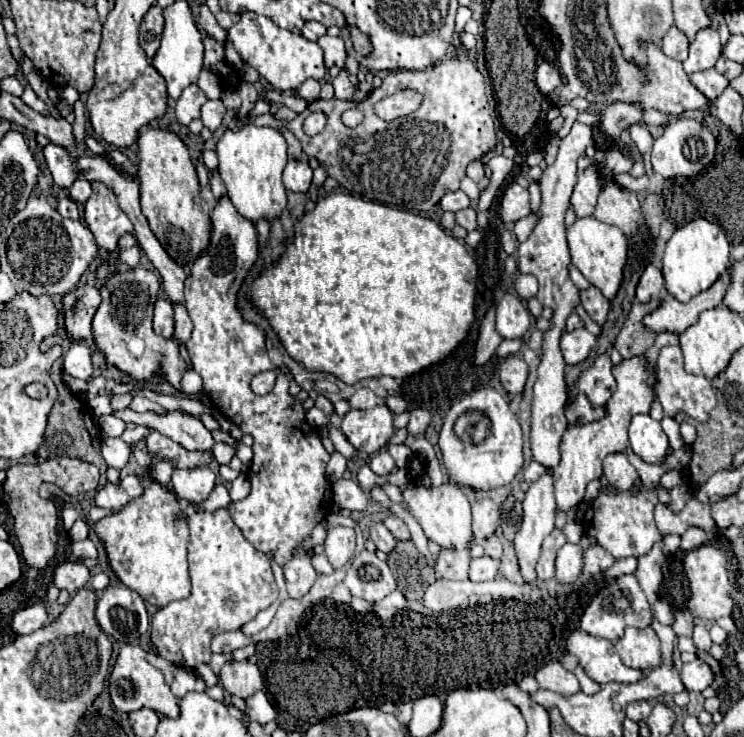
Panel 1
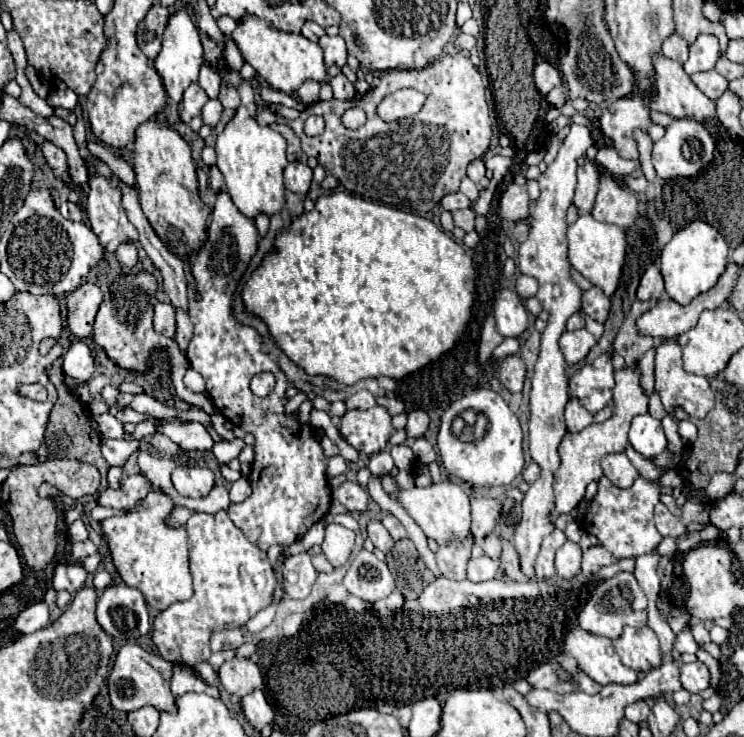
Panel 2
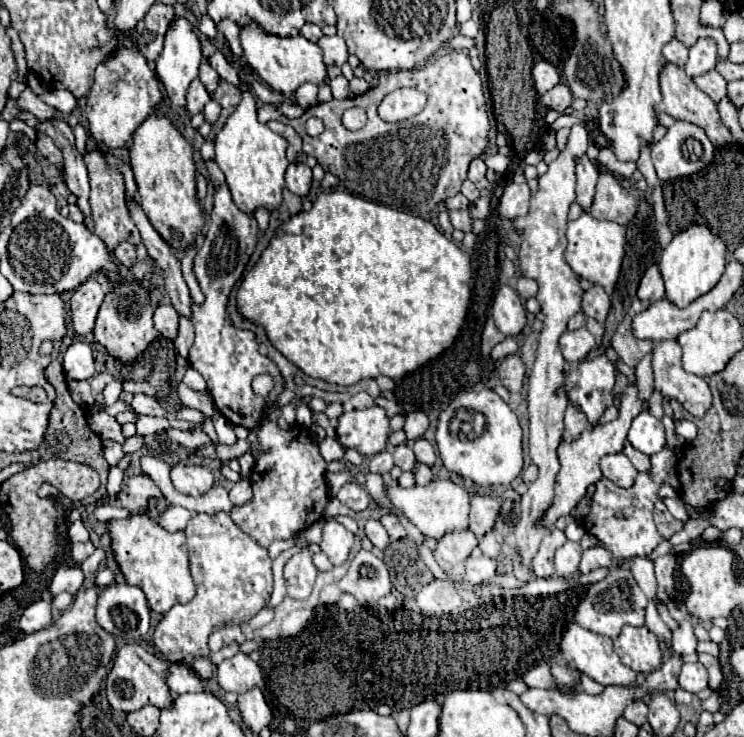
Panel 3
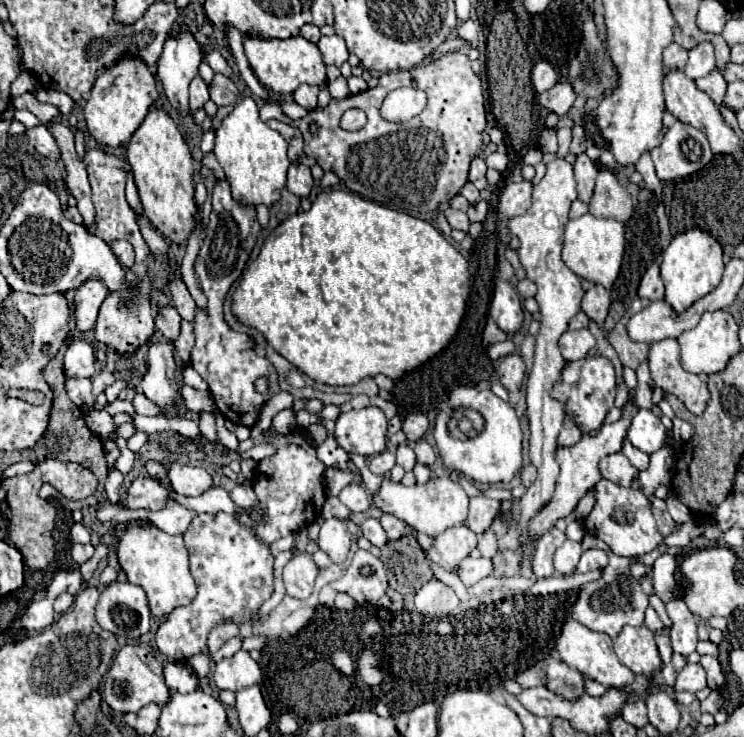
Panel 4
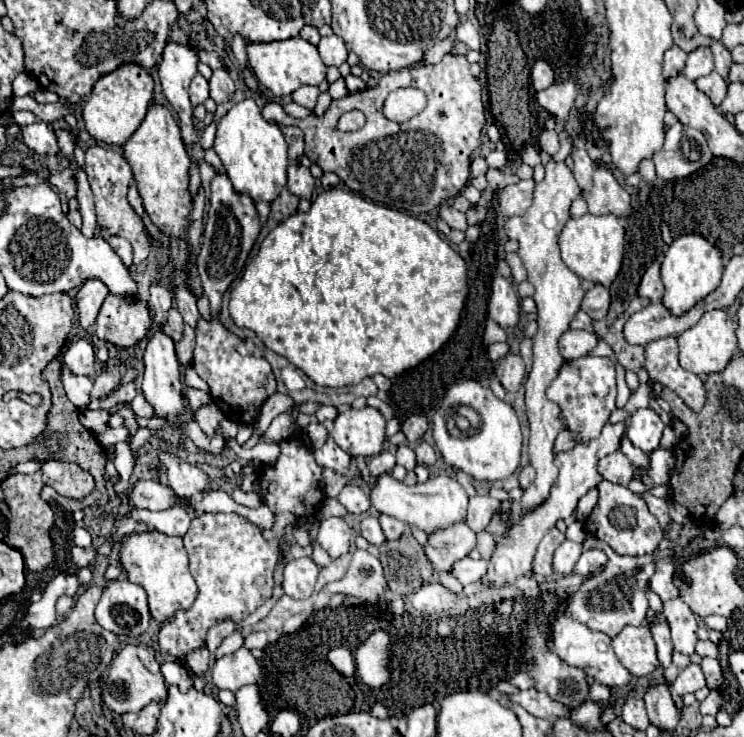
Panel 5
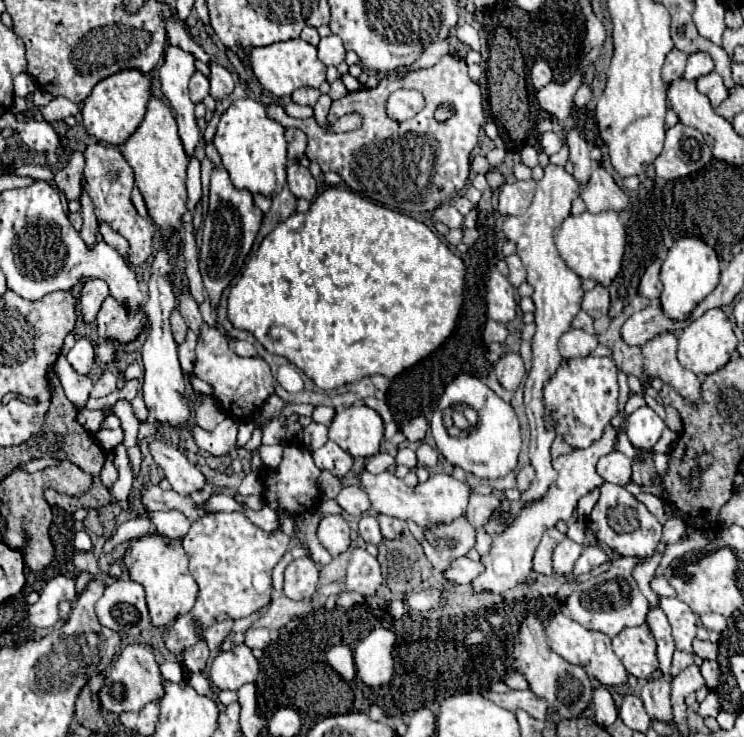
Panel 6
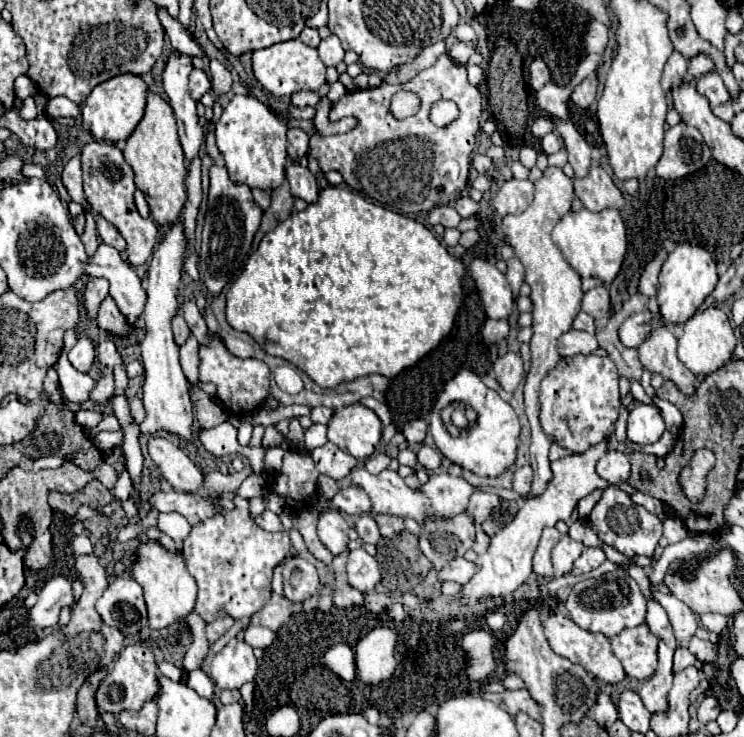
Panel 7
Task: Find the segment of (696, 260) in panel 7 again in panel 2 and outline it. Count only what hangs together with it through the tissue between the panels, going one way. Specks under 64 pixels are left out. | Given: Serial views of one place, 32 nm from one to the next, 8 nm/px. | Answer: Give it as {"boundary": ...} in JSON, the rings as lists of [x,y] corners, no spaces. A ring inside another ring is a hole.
{"boundary":[[[694,220],[682,230],[678,230],[672,236],[672,240],[664,246],[660,270],[666,282],[668,296],[678,304],[686,306],[690,304],[692,298],[710,290],[716,284],[720,274],[726,270],[726,264],[728,264],[728,244],[724,236],[708,222]]]}

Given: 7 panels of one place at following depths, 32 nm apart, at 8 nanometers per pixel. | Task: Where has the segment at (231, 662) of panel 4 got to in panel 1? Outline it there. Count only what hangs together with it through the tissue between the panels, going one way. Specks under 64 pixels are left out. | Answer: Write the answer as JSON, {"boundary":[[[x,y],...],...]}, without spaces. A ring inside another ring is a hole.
{"boundary":[[[226,662],[220,670],[220,682],[228,694],[250,698],[254,692],[264,688],[258,666],[250,662]]]}

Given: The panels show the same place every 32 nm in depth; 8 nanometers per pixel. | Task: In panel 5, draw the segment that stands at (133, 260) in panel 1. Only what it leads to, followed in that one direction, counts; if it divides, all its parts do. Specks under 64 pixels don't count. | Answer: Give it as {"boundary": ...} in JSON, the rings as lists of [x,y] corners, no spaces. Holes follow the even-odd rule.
{"boundary":[[[114,236],[114,238],[108,240],[108,244],[110,244],[112,250],[120,256],[120,260],[124,260],[126,266],[132,266],[132,246],[128,244],[128,240]]]}

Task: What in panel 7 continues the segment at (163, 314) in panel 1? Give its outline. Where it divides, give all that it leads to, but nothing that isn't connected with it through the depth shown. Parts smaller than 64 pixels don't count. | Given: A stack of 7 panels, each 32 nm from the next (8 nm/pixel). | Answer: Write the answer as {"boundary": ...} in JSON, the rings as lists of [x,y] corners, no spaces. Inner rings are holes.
{"boundary":[[[176,314],[172,318],[172,332],[174,332],[174,340],[176,340],[178,346],[182,346],[186,342],[186,338],[190,336],[190,328],[188,328],[186,320],[180,314]]]}

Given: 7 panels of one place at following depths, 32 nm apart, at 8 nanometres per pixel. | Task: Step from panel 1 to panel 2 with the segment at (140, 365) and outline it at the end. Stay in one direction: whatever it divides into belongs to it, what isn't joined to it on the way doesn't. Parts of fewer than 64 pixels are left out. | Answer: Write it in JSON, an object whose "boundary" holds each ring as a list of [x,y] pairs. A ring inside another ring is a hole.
{"boundary":[[[136,272],[136,274],[122,274],[122,276],[116,276],[106,292],[104,292],[104,300],[98,308],[98,314],[94,318],[94,330],[92,330],[92,336],[94,336],[94,342],[98,346],[104,348],[106,356],[118,364],[120,368],[124,370],[130,370],[130,372],[136,372],[136,374],[146,374],[154,362],[152,354],[154,352],[164,352],[166,350],[166,360],[170,364],[170,380],[176,388],[176,394],[178,398],[190,402],[190,404],[196,404],[200,406],[204,412],[208,414],[214,414],[214,404],[212,400],[206,396],[206,394],[194,394],[190,390],[186,390],[186,386],[182,384],[182,376],[186,374],[188,370],[188,360],[182,356],[180,348],[176,348],[176,342],[166,338],[166,336],[160,336],[156,334],[156,330],[152,328],[152,316],[150,316],[150,294],[152,294],[152,300],[156,296],[156,290],[158,290],[158,282],[154,278],[154,274],[150,272]]]}

